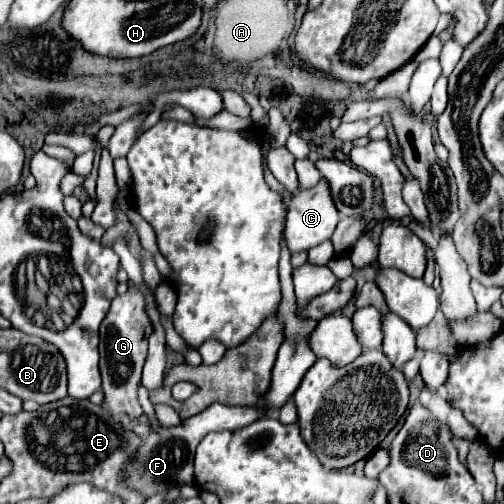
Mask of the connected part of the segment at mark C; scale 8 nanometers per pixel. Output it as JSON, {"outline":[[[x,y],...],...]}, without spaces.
{"outline":[[[321,179],[315,187],[299,191],[291,203],[287,213],[287,225],[285,225],[285,243],[289,247],[289,253],[309,251],[309,247],[315,247],[327,239],[331,239],[335,227],[339,223],[339,211],[333,205],[329,185],[325,179]]]}

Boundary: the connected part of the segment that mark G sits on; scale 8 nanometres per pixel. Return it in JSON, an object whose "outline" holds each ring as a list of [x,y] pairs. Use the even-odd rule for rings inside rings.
{"outline":[[[127,281],[129,289],[125,295],[117,295],[109,307],[109,315],[101,323],[101,375],[103,375],[103,393],[105,403],[111,411],[111,415],[127,413],[129,417],[141,417],[143,409],[139,405],[137,389],[141,383],[141,369],[147,357],[147,339],[153,333],[153,325],[149,321],[149,315],[145,311],[145,299],[141,289]]]}

